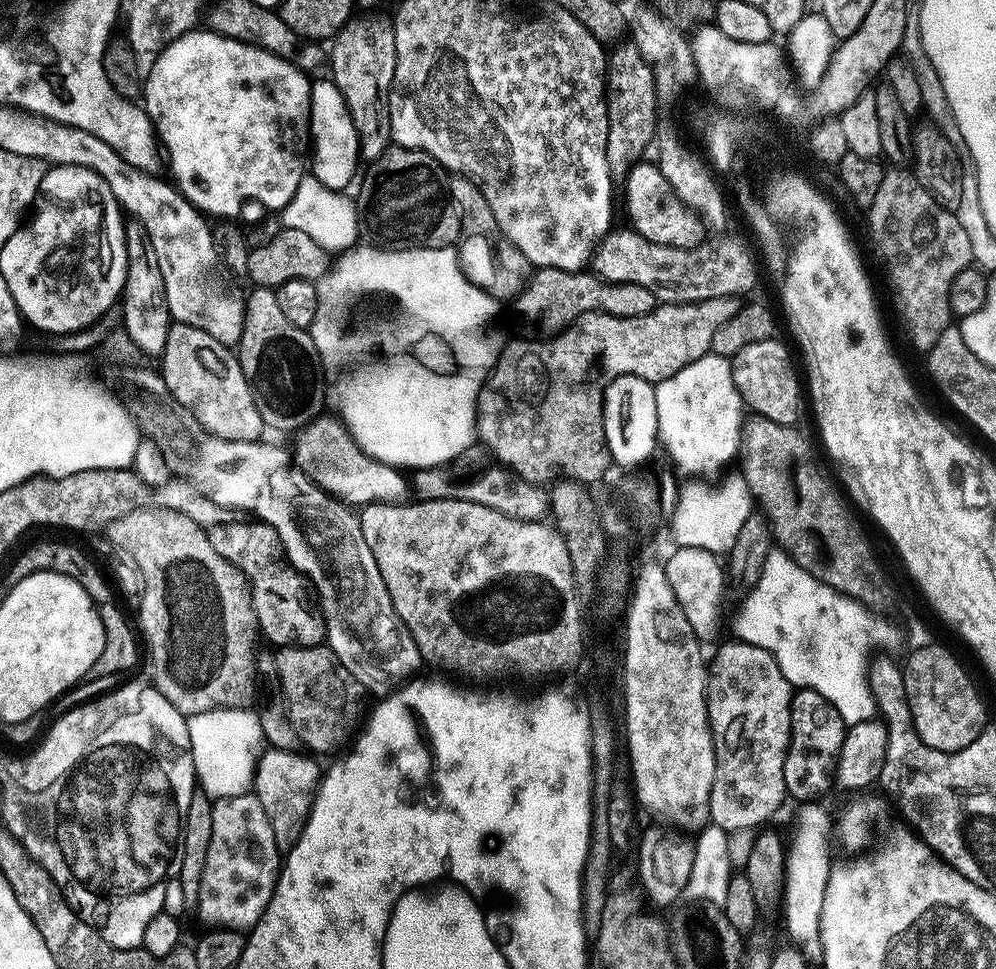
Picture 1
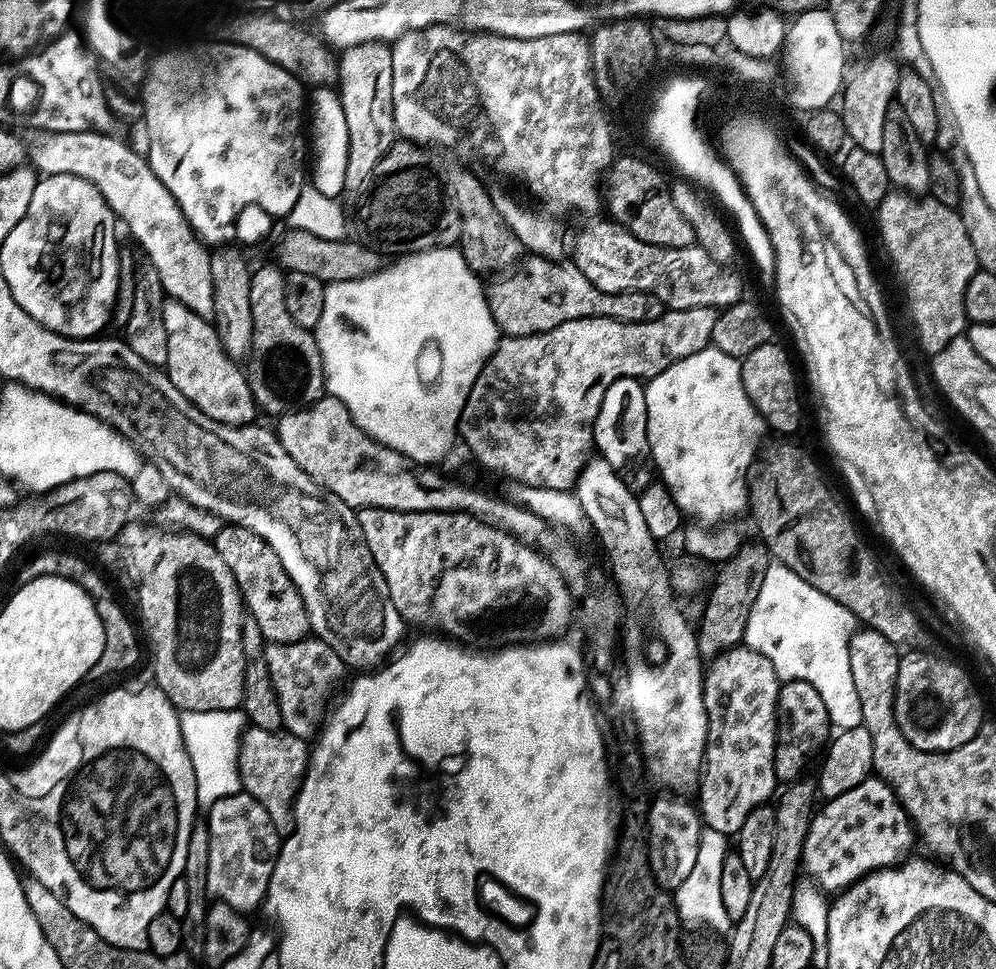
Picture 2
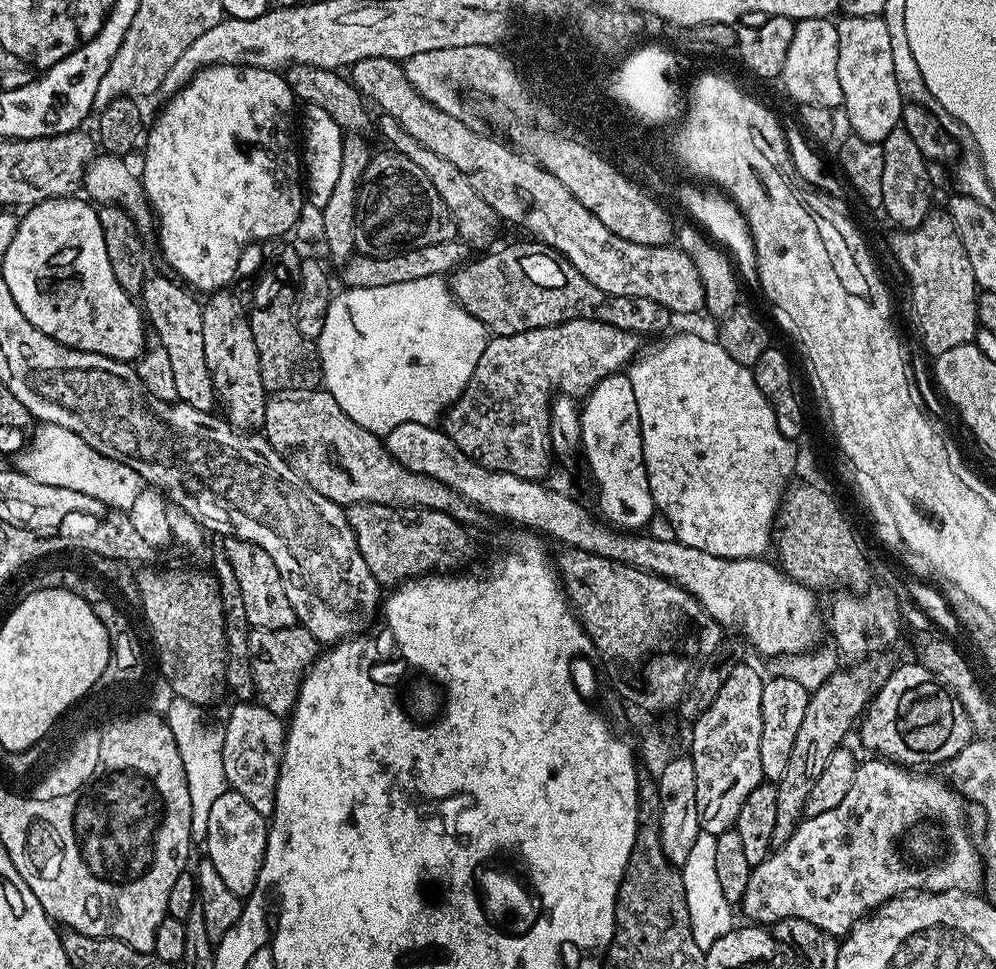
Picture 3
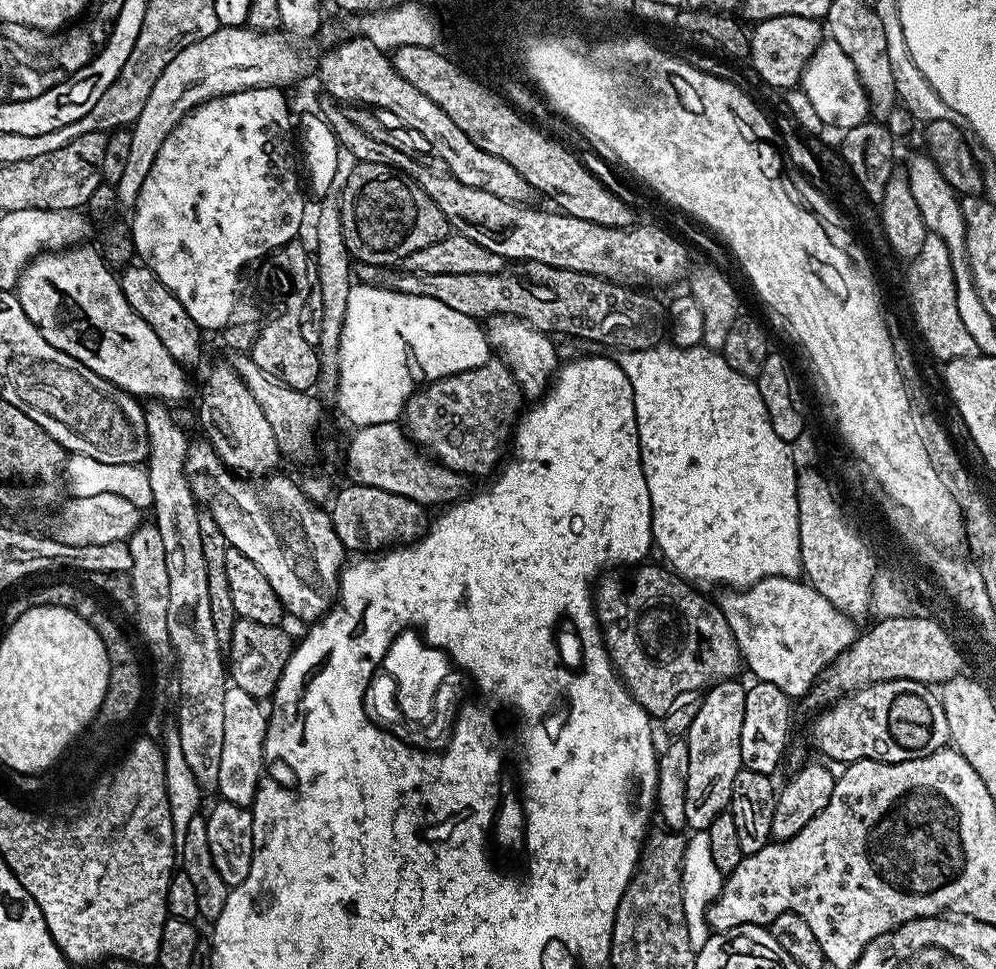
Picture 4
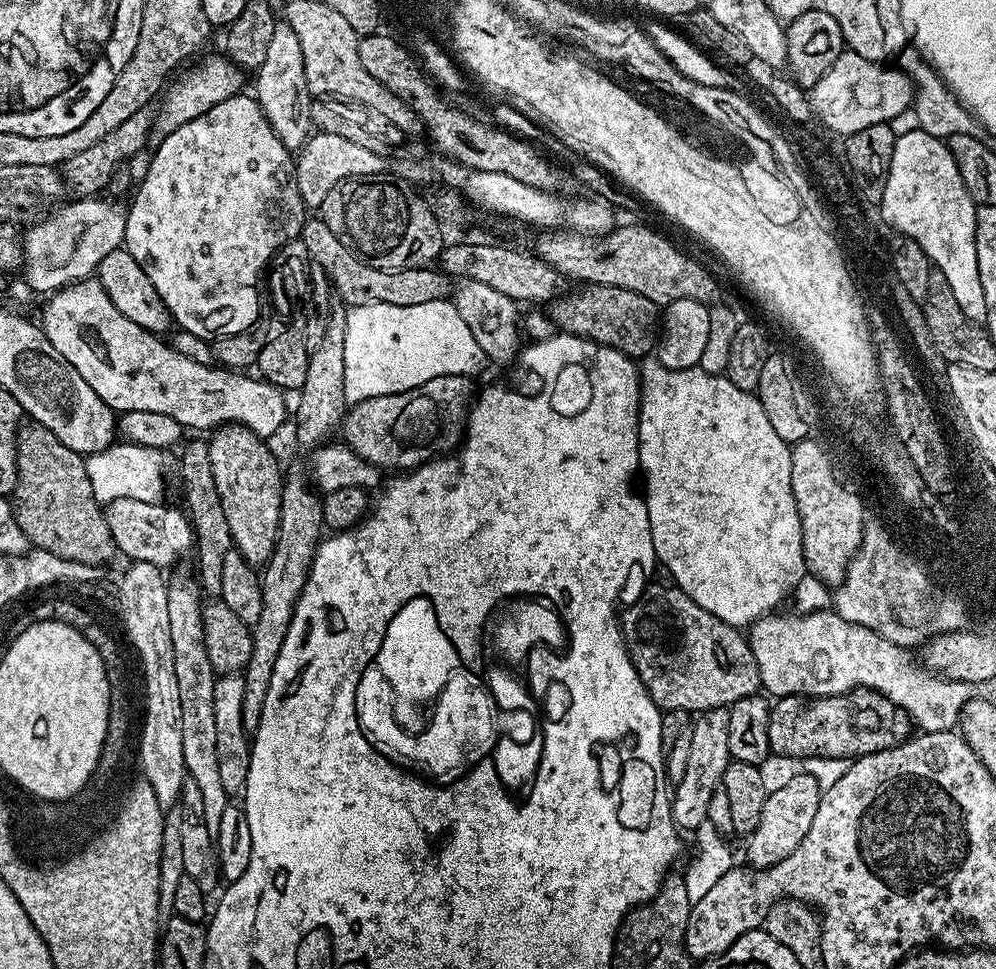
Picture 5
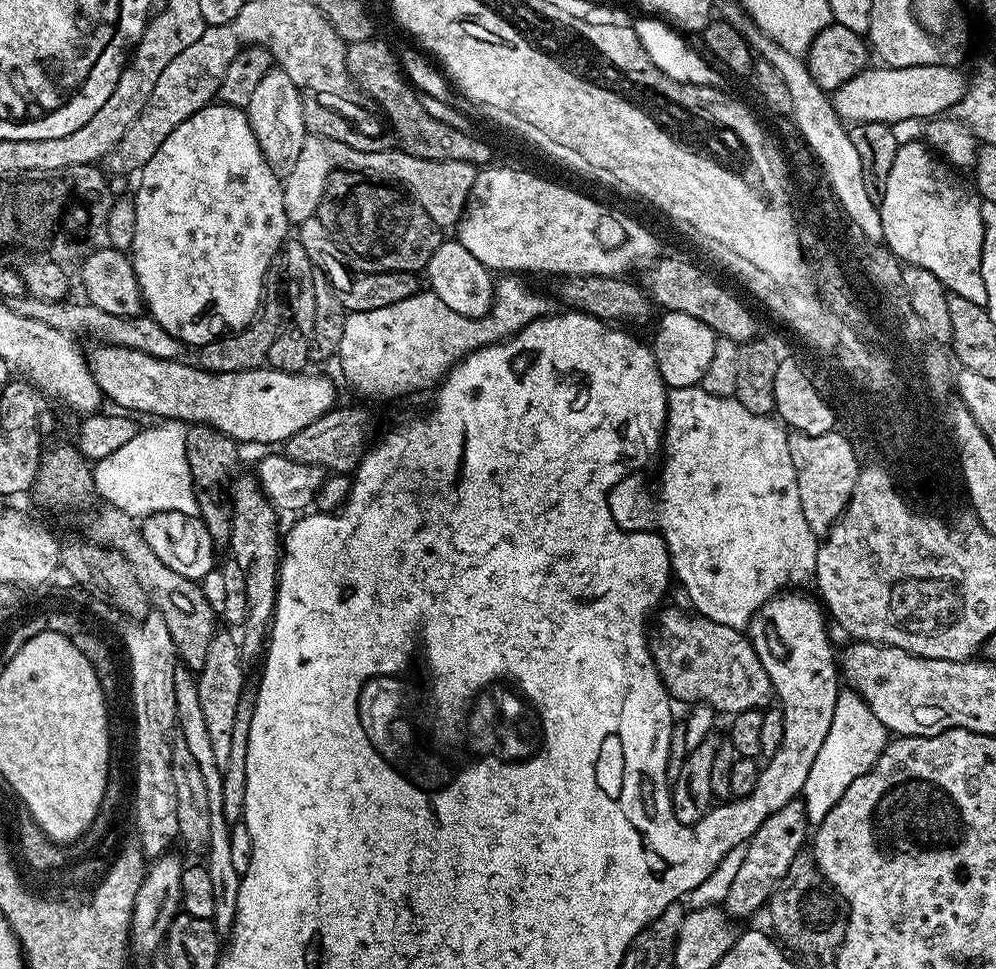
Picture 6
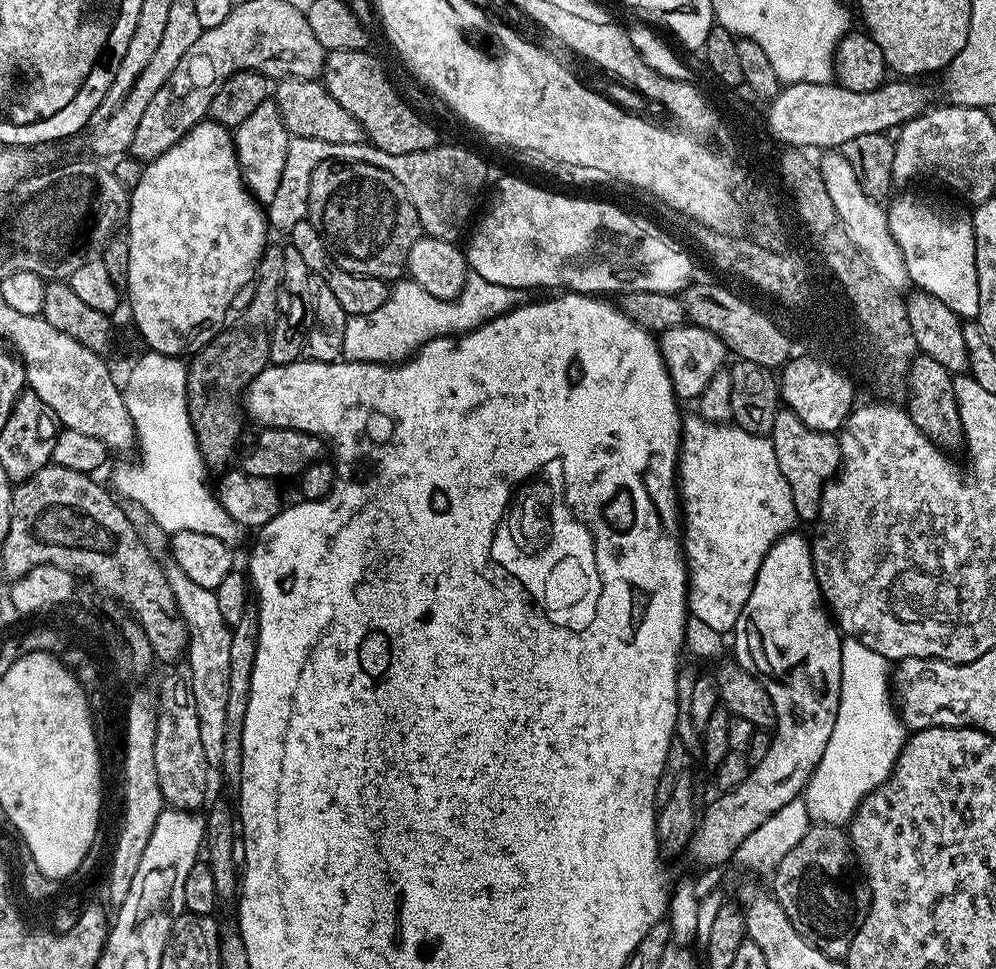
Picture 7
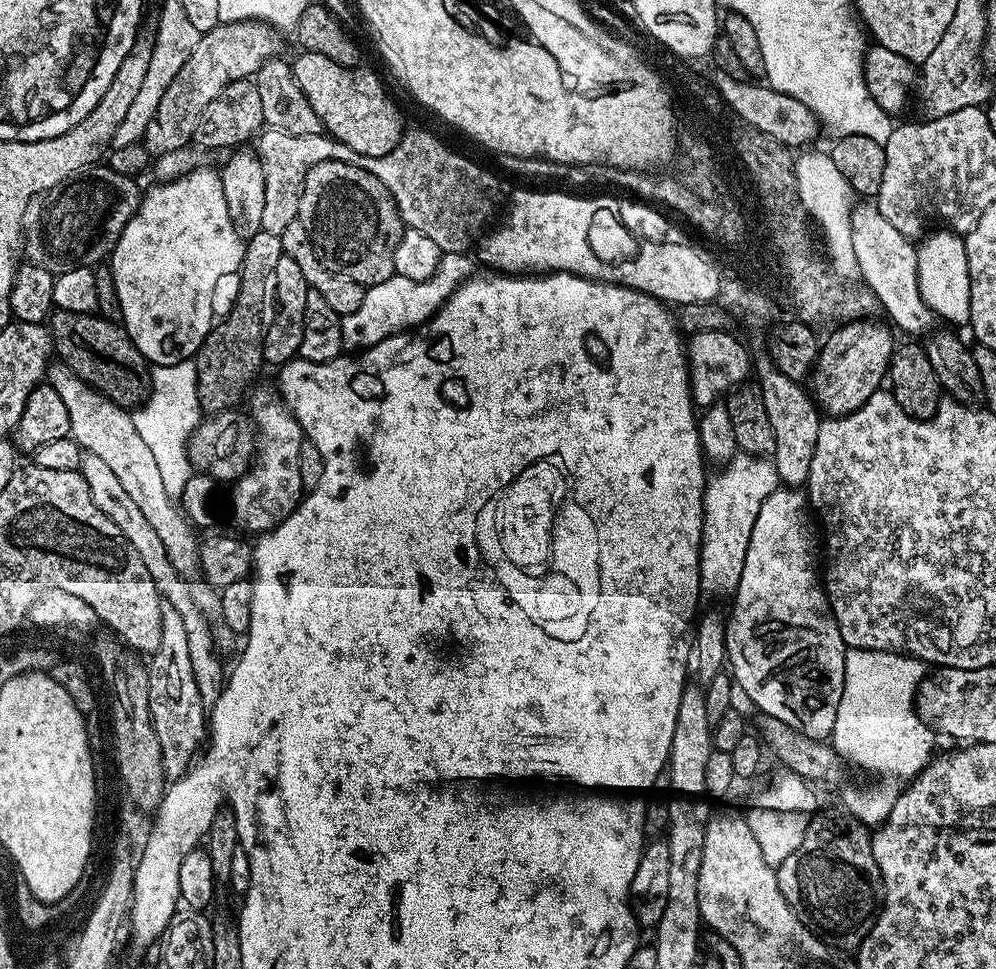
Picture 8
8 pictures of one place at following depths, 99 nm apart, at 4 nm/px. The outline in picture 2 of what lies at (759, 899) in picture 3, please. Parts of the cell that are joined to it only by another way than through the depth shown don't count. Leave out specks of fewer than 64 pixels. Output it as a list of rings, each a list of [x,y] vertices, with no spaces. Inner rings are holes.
[[[873,774],[862,782],[858,782],[854,790],[846,790],[846,794],[838,794],[838,798],[827,801],[813,815],[812,825],[804,843],[802,868],[805,873],[808,871],[813,876],[809,877],[825,893],[839,894],[851,888],[857,880],[863,880],[865,876],[869,876],[871,872],[901,863],[911,853],[908,851],[911,850],[912,843],[917,840],[918,833],[912,825],[912,819],[900,804],[896,792],[885,780]]]

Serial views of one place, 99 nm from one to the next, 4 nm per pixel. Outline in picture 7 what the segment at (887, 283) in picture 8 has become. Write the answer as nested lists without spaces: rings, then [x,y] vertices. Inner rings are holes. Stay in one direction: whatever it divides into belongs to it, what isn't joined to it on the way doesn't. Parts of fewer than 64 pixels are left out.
[[[828,150],[819,157],[818,163],[822,174],[822,180],[826,184],[826,191],[836,211],[836,218],[849,235],[850,242],[857,252],[869,260],[882,278],[886,280],[892,290],[909,287],[906,262],[902,258],[902,250],[898,242],[894,242],[894,234],[890,234],[890,222],[885,205],[879,200],[872,200],[862,190],[858,182],[858,174],[854,174],[854,166],[850,166],[848,159],[839,151]]]

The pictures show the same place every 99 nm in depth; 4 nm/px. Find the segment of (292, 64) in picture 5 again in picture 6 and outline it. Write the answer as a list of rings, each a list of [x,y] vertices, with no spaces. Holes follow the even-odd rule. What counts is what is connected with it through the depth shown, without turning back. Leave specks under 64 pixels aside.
[[[273,70],[262,78],[262,83],[254,89],[247,106],[248,121],[254,130],[254,138],[258,138],[258,146],[266,158],[266,162],[277,172],[287,174],[294,169],[303,140],[309,136],[306,122],[302,118],[304,99],[301,89],[290,82],[290,74]]]

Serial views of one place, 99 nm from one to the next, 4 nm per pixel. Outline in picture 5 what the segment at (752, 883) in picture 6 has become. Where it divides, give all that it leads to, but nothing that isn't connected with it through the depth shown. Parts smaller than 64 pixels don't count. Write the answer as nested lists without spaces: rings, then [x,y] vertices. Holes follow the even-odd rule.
[[[800,770],[797,776],[790,777],[777,788],[775,785],[768,793],[766,806],[762,806],[760,825],[747,837],[747,863],[753,868],[769,868],[782,862],[782,858],[790,858],[790,854],[798,850],[798,842],[802,842],[810,826],[814,826],[814,814],[818,814],[821,795],[820,783],[806,770]]]

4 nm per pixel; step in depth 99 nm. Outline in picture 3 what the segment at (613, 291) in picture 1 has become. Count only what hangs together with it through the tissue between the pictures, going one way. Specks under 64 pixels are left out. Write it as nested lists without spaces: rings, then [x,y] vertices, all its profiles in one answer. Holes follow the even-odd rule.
[[[508,244],[481,260],[465,263],[451,273],[452,297],[471,316],[478,318],[492,336],[522,334],[526,330],[538,330],[571,320],[597,320],[647,338],[666,331],[668,323],[674,320],[673,313],[666,306],[654,302],[654,298],[606,294],[606,290],[598,290],[594,282],[582,278],[569,260],[532,244]]]

